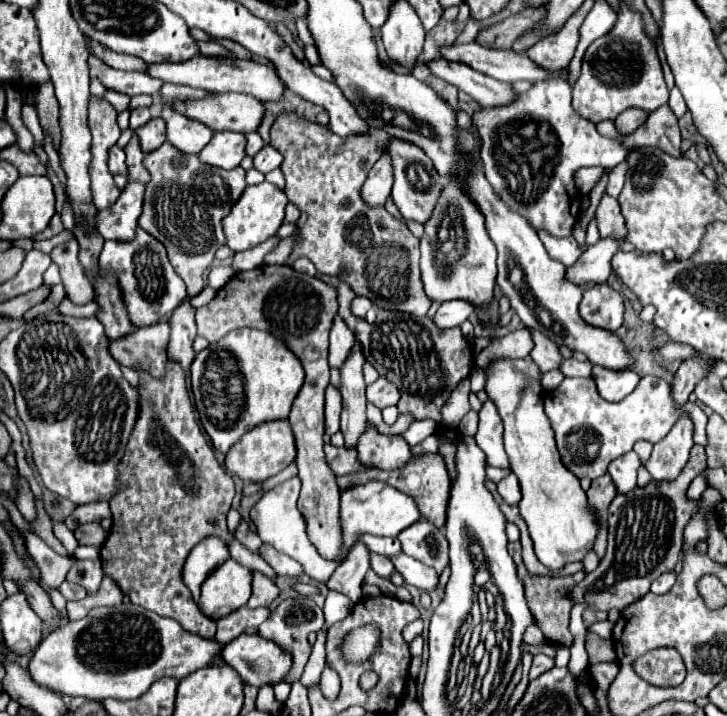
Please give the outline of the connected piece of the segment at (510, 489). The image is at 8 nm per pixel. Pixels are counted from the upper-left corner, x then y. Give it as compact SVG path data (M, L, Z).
M510 473L506 479L498 483L498 493L508 505L516 505L520 501L520 487L518 487L518 479L514 473Z

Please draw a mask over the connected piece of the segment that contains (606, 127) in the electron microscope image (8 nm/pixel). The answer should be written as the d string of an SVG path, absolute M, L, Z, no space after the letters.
M662 105L652 111L648 115L646 123L640 125L630 135L620 135L614 121L602 121L596 125L596 129L600 135L620 141L626 149L630 149L630 147L658 147L666 153L682 155L680 153L682 137L680 137L680 129L678 129L678 119L668 105Z

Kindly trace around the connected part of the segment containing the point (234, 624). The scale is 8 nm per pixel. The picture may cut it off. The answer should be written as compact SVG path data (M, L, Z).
M240 607L232 615L226 615L224 619L218 621L216 639L224 639L224 643L230 643L238 635L242 635L246 629L260 627L268 617L270 617L270 609L266 607L258 607L258 609Z

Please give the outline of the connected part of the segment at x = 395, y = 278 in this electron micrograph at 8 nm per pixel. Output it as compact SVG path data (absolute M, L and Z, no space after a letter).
M282 113L276 119L276 125L270 131L270 145L284 155L284 163L280 167L286 179L284 193L300 209L300 241L286 265L292 265L296 257L308 257L316 265L318 273L340 277L340 281L348 283L356 295L370 297L374 305L424 317L432 305L432 299L424 293L420 281L418 239L408 231L404 221L394 219L384 207L378 207L374 211L366 207L360 199L360 187L368 177L368 169L372 169L372 165L382 157L382 151L386 149L386 139L390 137L378 129L372 129L370 135L338 139L338 135L328 131L328 127L320 127L316 121L308 121L298 115Z

